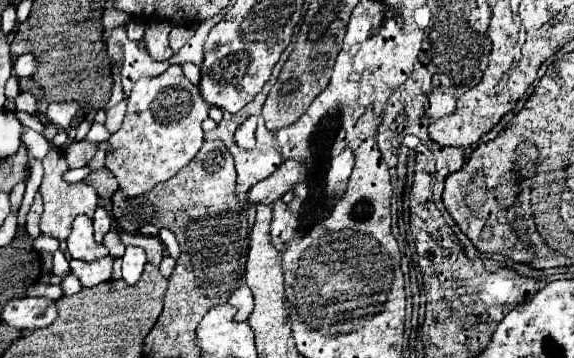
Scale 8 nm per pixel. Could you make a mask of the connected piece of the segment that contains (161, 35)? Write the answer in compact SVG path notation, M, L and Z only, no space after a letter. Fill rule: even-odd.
M154 22L146 26L146 46L148 46L148 54L152 54L154 60L168 60L172 56L172 50L168 46L168 34L170 34L172 26L164 24L164 22Z

